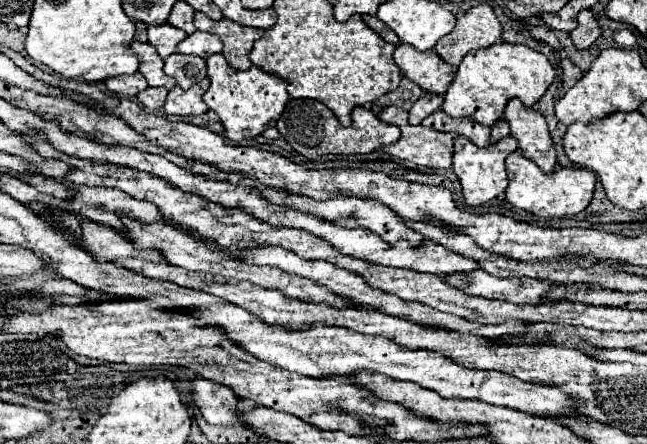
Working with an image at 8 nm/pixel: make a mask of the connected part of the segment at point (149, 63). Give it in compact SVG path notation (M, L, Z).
M134 43L134 45L136 45L134 53L140 59L140 73L146 77L148 85L150 87L166 87L166 89L172 89L176 85L176 81L162 71L162 63L164 61L156 53L156 49L150 43Z

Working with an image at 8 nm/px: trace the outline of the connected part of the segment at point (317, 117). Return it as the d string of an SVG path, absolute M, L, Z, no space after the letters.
M290 99L284 107L280 119L276 121L276 129L280 135L288 141L288 145L304 155L306 159L318 159L322 155L334 153L334 155L358 155L358 153L372 153L374 149L382 145L396 143L400 137L400 131L394 125L388 125L380 121L372 111L364 107L356 107L352 111L352 125L342 127L334 113L320 101L314 99Z

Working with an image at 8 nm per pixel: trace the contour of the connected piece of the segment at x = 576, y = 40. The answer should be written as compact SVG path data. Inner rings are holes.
M580 11L578 13L578 27L570 33L570 39L576 49L588 49L598 37L600 37L600 27L592 15L592 11Z

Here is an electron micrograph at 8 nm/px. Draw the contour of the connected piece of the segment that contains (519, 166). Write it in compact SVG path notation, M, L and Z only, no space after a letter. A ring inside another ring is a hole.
M514 151L506 157L506 171L508 171L508 189L506 189L506 201L514 207L520 207L528 213L540 215L540 217L572 217L586 209L586 205L592 199L596 177L588 169L574 169L574 167L562 167L552 173L542 173L540 167L526 159L520 151Z

